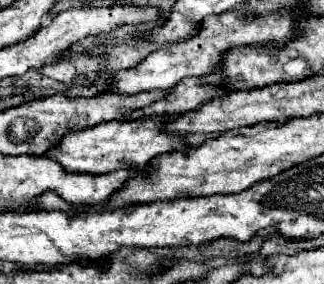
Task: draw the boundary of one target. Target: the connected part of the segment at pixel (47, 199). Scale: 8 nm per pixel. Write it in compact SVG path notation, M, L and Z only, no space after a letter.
M46 191L44 195L38 197L38 203L34 205L36 211L50 211L50 209L60 209L60 211L76 211L70 203L60 199L60 195L54 195L54 191Z

